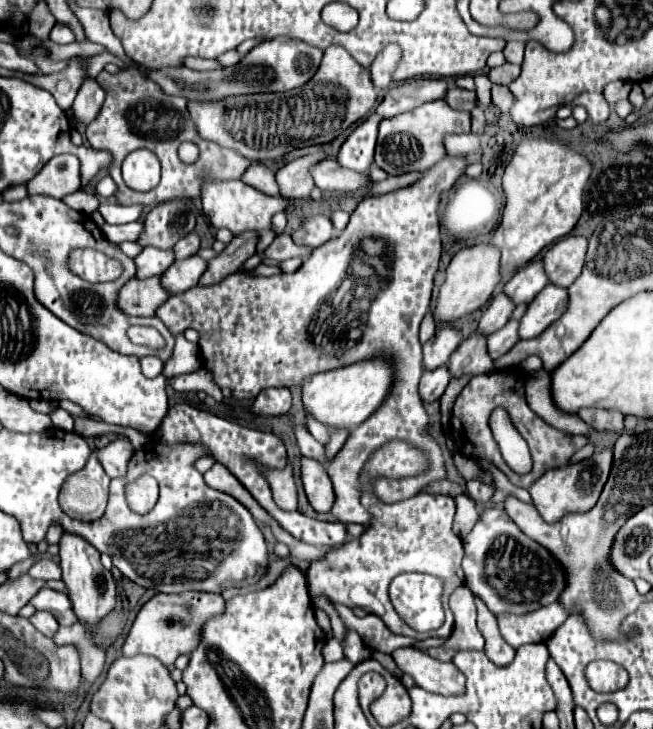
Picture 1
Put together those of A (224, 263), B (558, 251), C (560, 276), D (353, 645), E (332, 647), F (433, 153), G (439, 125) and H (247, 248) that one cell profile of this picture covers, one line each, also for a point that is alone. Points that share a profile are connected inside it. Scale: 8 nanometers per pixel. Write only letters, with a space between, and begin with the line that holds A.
A H
B C
D
E
F G

